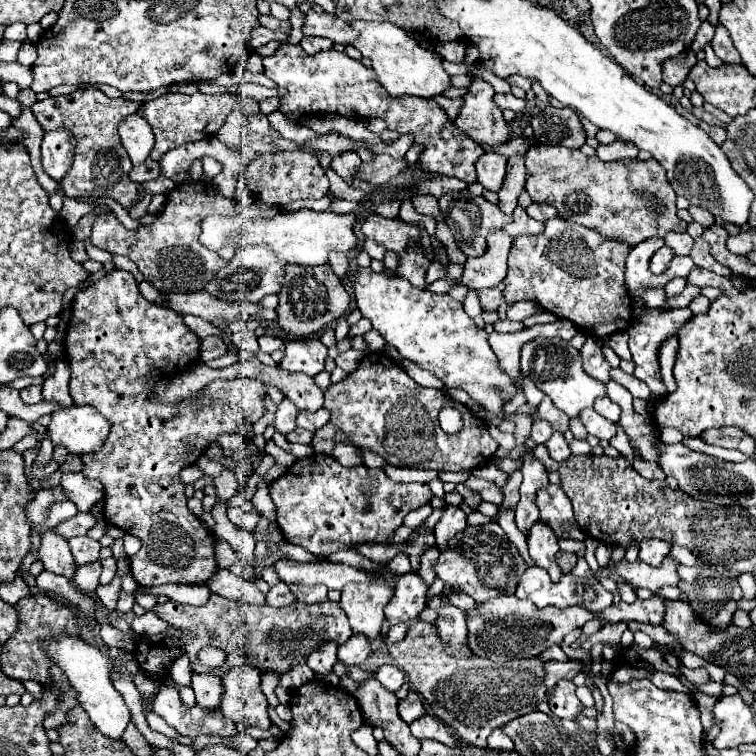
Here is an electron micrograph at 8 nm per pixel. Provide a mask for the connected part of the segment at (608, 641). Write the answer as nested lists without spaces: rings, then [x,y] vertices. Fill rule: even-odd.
[[[625,622],[602,626],[598,632],[591,634],[581,647],[590,651],[590,648],[596,643],[602,643],[604,645],[618,644],[620,643],[622,634],[627,628],[628,625]]]

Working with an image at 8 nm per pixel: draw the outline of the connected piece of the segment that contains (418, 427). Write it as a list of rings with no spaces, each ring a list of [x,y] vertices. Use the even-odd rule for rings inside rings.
[[[367,353],[351,375],[331,385],[325,391],[325,409],[331,413],[331,419],[313,435],[311,445],[315,453],[331,455],[335,443],[341,441],[357,449],[369,449],[395,467],[459,473],[485,465],[499,447],[489,435],[487,425],[471,415],[467,407],[455,403],[439,389],[417,385],[403,367],[385,353]],[[441,407],[455,407],[463,413],[465,425],[459,433],[449,435],[441,431],[437,419]]]

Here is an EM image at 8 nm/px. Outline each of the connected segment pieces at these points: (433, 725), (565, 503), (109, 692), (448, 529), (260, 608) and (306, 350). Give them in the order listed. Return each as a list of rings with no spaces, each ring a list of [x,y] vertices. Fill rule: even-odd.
[[[423,715],[421,719],[415,719],[411,723],[411,733],[417,737],[417,739],[433,739],[433,741],[439,741],[439,743],[445,743],[449,747],[457,745],[459,739],[457,735],[453,735],[449,731],[449,727],[445,727],[439,719],[431,717],[431,715]]]
[[[549,485],[547,489],[541,489],[535,503],[541,511],[539,521],[549,525],[557,537],[573,541],[585,539],[585,533],[575,525],[571,503],[559,485]]]
[[[59,637],[55,639],[55,643],[51,643],[47,647],[47,655],[65,671],[65,675],[69,677],[71,685],[75,687],[75,691],[79,693],[79,703],[81,707],[87,711],[91,723],[109,739],[113,741],[121,741],[123,739],[123,731],[127,727],[127,723],[131,721],[129,717],[129,709],[123,701],[123,697],[119,695],[119,691],[113,687],[111,679],[109,679],[109,671],[111,665],[107,663],[107,657],[103,651],[99,651],[97,647],[87,645],[83,639],[73,639],[73,637]]]
[[[447,507],[447,511],[443,513],[443,517],[437,521],[435,525],[435,537],[437,537],[437,547],[447,547],[447,541],[465,529],[465,513],[459,507]]]
[[[211,593],[209,601],[201,607],[167,601],[163,605],[155,605],[155,613],[159,619],[167,621],[171,629],[157,635],[139,635],[133,653],[139,669],[155,679],[165,679],[169,675],[171,663],[179,655],[189,657],[193,673],[213,673],[223,677],[231,667],[249,665],[257,667],[261,673],[283,675],[293,665],[305,663],[307,655],[317,645],[325,641],[335,641],[337,645],[341,645],[353,635],[347,623],[347,615],[341,611],[341,605],[333,601],[323,601],[319,605],[295,601],[289,607],[273,609],[269,605],[247,605],[243,601]],[[205,645],[215,645],[227,653],[227,661],[223,667],[207,669],[197,661],[199,649]]]
[[[311,335],[307,339],[289,341],[285,347],[285,357],[279,363],[285,371],[303,371],[311,377],[323,371],[327,359],[327,347],[319,341],[319,337]]]

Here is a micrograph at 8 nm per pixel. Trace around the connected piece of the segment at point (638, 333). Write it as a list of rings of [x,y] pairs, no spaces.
[[[649,309],[649,313],[633,323],[629,327],[631,331],[631,341],[629,341],[629,347],[631,347],[631,353],[633,353],[633,361],[635,361],[635,377],[645,381],[651,389],[651,401],[659,401],[667,395],[666,387],[661,383],[661,375],[659,375],[659,347],[663,345],[663,341],[671,339],[671,337],[677,337],[677,331],[681,329],[683,323],[687,323],[689,319],[693,317],[693,313],[689,309],[669,309],[669,311],[655,311],[655,309]]]

